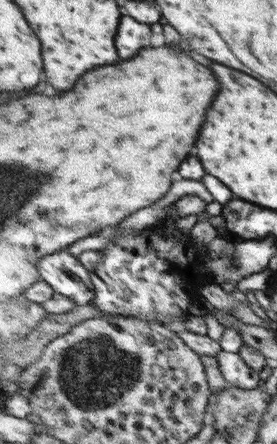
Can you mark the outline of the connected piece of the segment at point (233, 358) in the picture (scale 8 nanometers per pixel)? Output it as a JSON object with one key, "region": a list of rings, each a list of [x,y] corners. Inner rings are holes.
{"region":[[[220,350],[217,359],[230,386],[244,390],[258,388],[258,383],[260,383],[258,371],[252,369],[239,353]]]}

